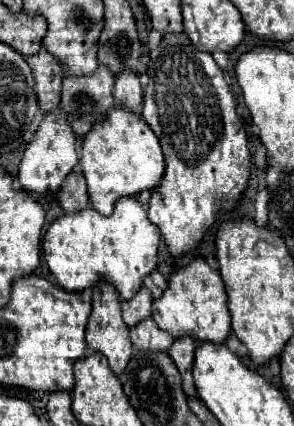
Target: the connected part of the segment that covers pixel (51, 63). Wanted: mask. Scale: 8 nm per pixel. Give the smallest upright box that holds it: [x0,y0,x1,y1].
[27,46,63,112]

